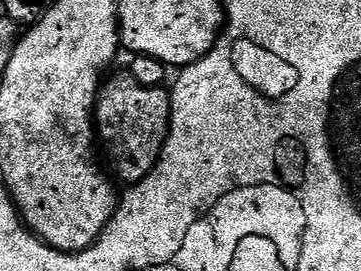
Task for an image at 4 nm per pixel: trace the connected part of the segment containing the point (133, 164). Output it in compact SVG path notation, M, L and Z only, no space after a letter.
M129 72L113 74L105 79L98 96L96 134L101 145L102 142L106 145L119 176L130 182L126 184L137 184L150 177L162 160L162 150L166 147L167 136L170 135L170 94L165 89L140 84L140 80L136 80Z

